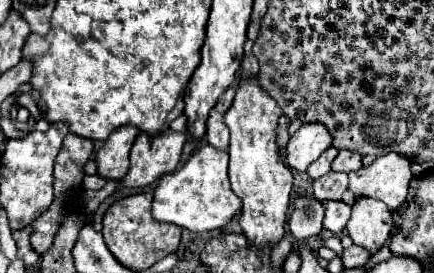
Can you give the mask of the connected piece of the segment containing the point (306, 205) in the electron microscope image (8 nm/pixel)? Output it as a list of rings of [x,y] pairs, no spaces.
[[[295,173],[295,189],[293,193],[301,193],[295,199],[295,211],[291,213],[287,225],[289,233],[301,241],[307,237],[315,237],[323,231],[323,207],[313,197],[311,181],[305,173]]]

